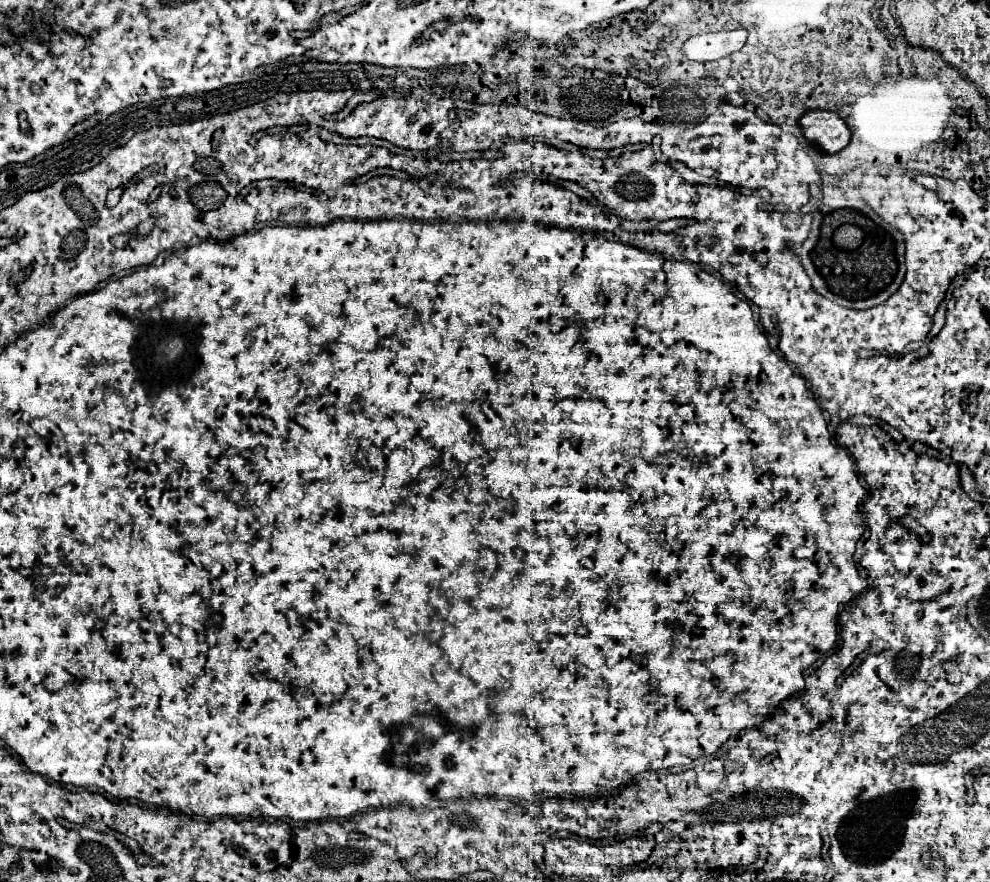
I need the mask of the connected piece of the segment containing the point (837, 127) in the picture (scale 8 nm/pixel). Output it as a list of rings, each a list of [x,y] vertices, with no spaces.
[[[827,110],[805,112],[805,116],[801,118],[801,128],[809,142],[829,154],[843,150],[851,140],[851,130],[847,128],[847,124],[835,112]]]

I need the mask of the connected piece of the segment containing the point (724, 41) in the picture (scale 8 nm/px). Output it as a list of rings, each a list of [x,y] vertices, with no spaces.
[[[731,30],[731,32],[715,32],[715,34],[699,34],[689,38],[681,52],[689,60],[709,62],[731,56],[733,52],[741,50],[747,40],[745,30]]]

